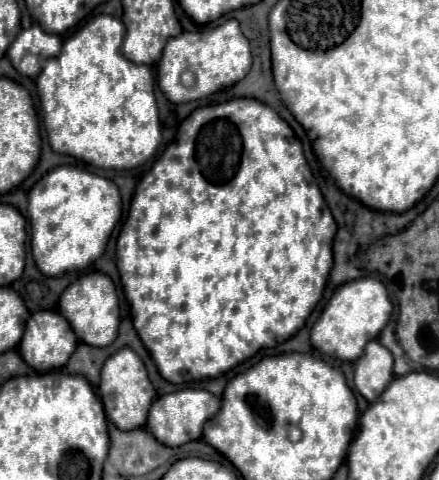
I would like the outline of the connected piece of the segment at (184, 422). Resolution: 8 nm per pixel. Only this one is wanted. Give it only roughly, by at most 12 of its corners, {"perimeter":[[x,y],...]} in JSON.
{"perimeter":[[181,389],[153,402],[145,427],[163,445],[201,439],[221,399]]}

